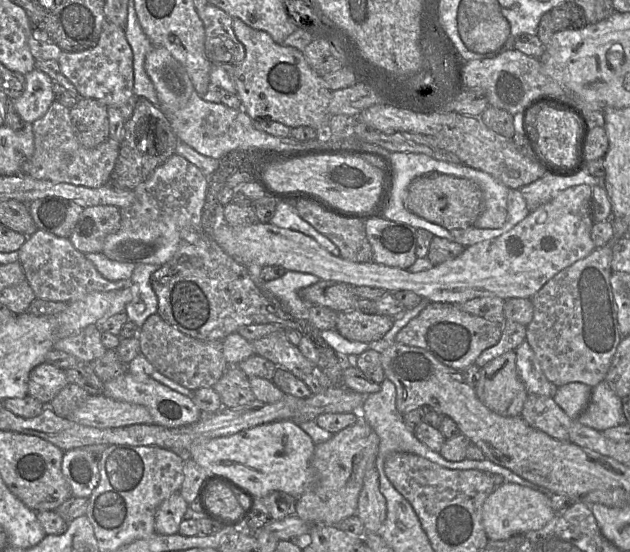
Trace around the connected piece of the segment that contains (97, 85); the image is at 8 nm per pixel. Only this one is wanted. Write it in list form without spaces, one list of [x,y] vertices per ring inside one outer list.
[[[105,19],[96,47],[82,52],[62,51],[57,60],[62,74],[74,85],[80,98],[97,100],[107,107],[120,108],[133,102],[133,53],[124,27]]]

